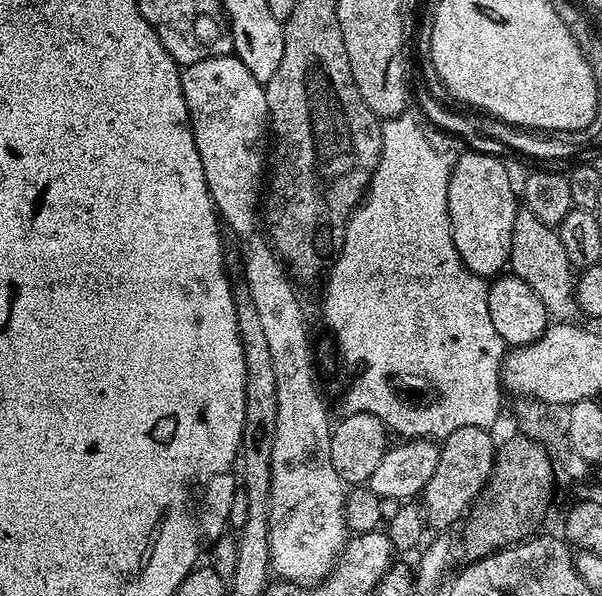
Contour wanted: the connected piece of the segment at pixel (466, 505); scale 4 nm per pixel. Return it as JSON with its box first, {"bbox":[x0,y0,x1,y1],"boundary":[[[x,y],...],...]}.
{"bbox":[420,427,496,528],"boundary":[[[465,427],[441,440],[436,473],[432,473],[420,496],[424,518],[431,528],[452,526],[473,508],[481,496],[490,481],[490,474],[494,472],[496,442],[490,434],[485,427]]]}

